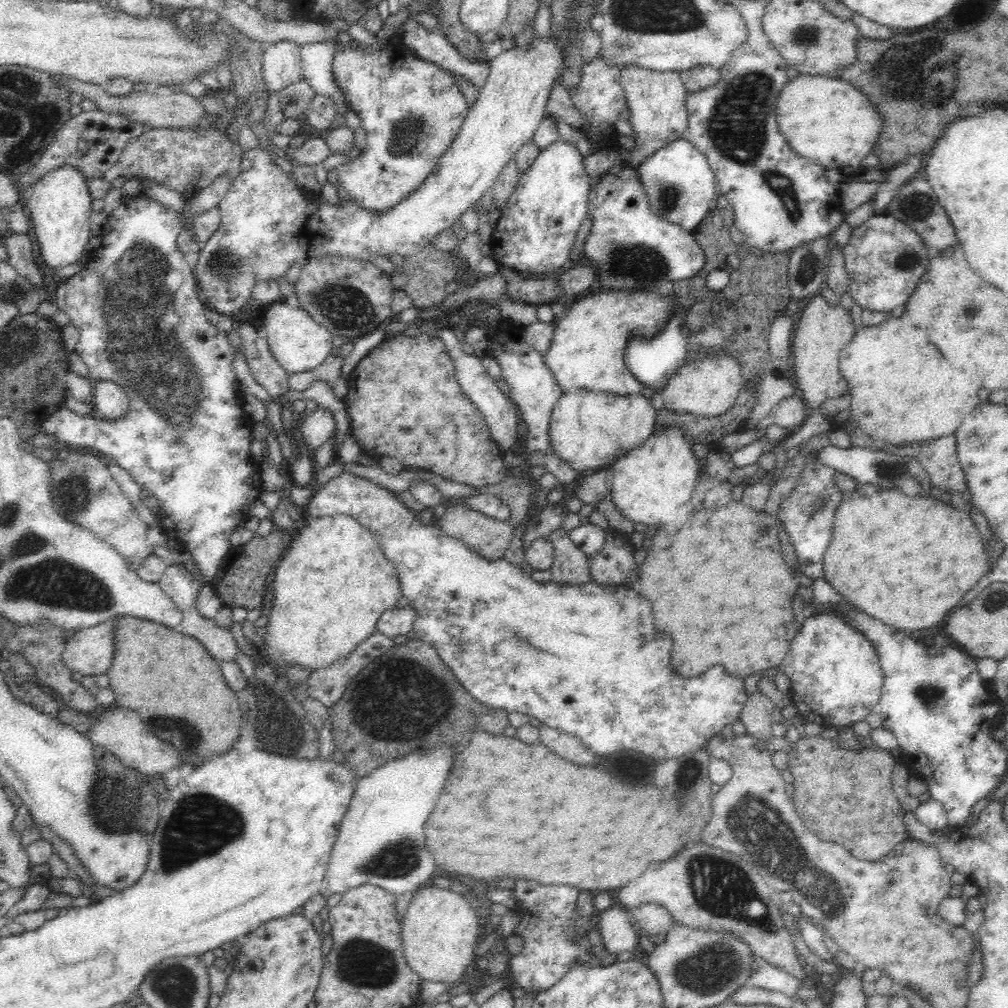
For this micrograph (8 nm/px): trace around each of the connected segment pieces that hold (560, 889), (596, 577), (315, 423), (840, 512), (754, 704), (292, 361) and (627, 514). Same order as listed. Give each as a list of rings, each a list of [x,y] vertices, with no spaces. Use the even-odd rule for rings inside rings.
[[[516,880],[514,894],[518,898],[519,907],[516,908],[520,916],[520,924],[515,930],[515,934],[524,941],[523,949],[511,956],[507,973],[512,975],[509,988],[525,988],[528,992],[539,992],[548,990],[554,986],[566,974],[566,970],[574,964],[574,960],[581,960],[586,964],[594,965],[594,954],[588,951],[587,931],[595,924],[597,915],[587,919],[576,917],[576,900],[580,895],[580,890],[572,886],[542,886],[534,880]],[[573,928],[580,937],[577,945],[566,939],[568,930]]]
[[[609,529],[604,548],[598,554],[589,558],[593,581],[601,585],[631,584],[631,587],[636,587],[640,568],[636,567],[636,562],[634,561],[635,551],[634,546],[630,543],[628,534]]]
[[[320,408],[312,412],[300,425],[298,434],[302,437],[302,442],[305,444],[305,448],[310,446],[312,450],[318,450],[325,442],[330,440],[330,435],[335,428],[335,420],[331,412],[324,408]]]
[[[874,484],[857,485],[853,491],[843,494],[843,498],[836,508],[834,524],[832,528],[832,539],[828,549],[822,556],[822,578],[826,580],[832,588],[848,603],[852,604],[854,610],[866,612],[869,617],[876,618],[890,627],[898,629],[906,634],[912,631],[919,632],[932,628],[938,622],[946,618],[946,614],[952,611],[952,608],[962,600],[966,594],[988,571],[989,561],[984,551],[984,546],[976,525],[969,516],[969,510],[966,506],[962,508],[952,508],[951,505],[944,504],[934,498],[910,498],[904,494],[894,491],[894,489],[882,490]]]
[[[758,690],[754,692],[753,696],[747,698],[739,714],[739,720],[746,730],[745,734],[756,737],[767,745],[773,736],[772,724],[776,722],[773,715],[775,709],[768,696],[764,696]]]
[[[289,301],[267,307],[263,327],[268,333],[267,344],[271,353],[287,373],[314,370],[328,358],[333,348],[333,335],[301,307]]]
[[[668,427],[657,435],[651,434],[642,444],[612,462],[609,467],[612,504],[632,525],[644,524],[648,528],[666,529],[675,533],[688,520],[688,514],[693,511],[693,506],[690,506],[692,493],[703,469],[703,462],[694,457],[691,445],[690,441],[686,441],[682,429]]]

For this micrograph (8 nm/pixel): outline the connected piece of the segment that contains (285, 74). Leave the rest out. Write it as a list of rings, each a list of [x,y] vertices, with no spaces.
[[[290,40],[271,43],[270,48],[263,51],[263,79],[268,90],[276,91],[303,79],[300,47]]]

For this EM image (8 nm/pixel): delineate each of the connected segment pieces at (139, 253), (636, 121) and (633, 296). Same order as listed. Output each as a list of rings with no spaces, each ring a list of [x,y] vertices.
[[[144,192],[138,196],[123,197],[120,205],[108,215],[107,221],[102,227],[101,246],[92,251],[84,270],[72,278],[68,278],[66,284],[58,286],[56,292],[56,307],[68,315],[70,323],[74,324],[78,330],[79,342],[74,352],[80,355],[88,367],[88,378],[92,383],[97,380],[108,380],[120,385],[129,399],[128,414],[118,421],[106,421],[96,419],[94,416],[82,417],[63,407],[54,416],[43,420],[41,425],[46,434],[55,438],[61,447],[87,449],[118,464],[142,489],[146,489],[147,492],[154,495],[159,503],[157,512],[159,524],[166,532],[170,532],[170,534],[174,532],[177,540],[181,543],[181,551],[190,553],[190,560],[195,564],[197,573],[202,575],[203,584],[210,584],[232,548],[230,535],[237,526],[243,525],[250,514],[249,506],[259,498],[264,489],[260,479],[259,464],[254,462],[250,456],[249,448],[253,441],[250,432],[254,422],[246,416],[246,412],[242,409],[243,400],[239,392],[238,378],[232,367],[236,352],[228,343],[228,336],[224,332],[220,332],[212,321],[206,319],[207,307],[204,302],[199,300],[193,269],[185,259],[186,253],[180,250],[177,243],[180,224],[179,214],[171,206],[160,204]]]
[[[627,65],[621,68],[620,82],[625,92],[625,99],[627,100],[627,107],[630,111],[629,123],[636,132],[637,147],[632,151],[627,149],[608,150],[602,149],[595,151],[593,154],[583,158],[584,171],[590,180],[598,178],[604,173],[606,168],[616,166],[616,164],[629,164],[630,166],[637,167],[646,156],[655,153],[660,148],[664,148],[672,141],[683,138],[685,130],[688,128],[689,110],[686,108],[686,89],[679,73],[652,71],[648,68],[636,67],[636,65]]]
[[[600,292],[580,298],[568,312],[554,322],[552,343],[544,354],[544,365],[556,379],[562,394],[578,389],[618,396],[638,394],[652,396],[652,388],[642,386],[626,369],[624,351],[626,343],[635,336],[652,337],[676,312],[676,298],[672,293],[660,296],[658,292]]]

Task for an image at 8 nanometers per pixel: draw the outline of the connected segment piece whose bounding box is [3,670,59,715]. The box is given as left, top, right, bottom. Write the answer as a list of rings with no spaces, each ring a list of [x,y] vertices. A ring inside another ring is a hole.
[[[7,670],[3,675],[8,689],[20,702],[47,715],[54,715],[59,710],[58,702],[50,694],[46,694],[42,688],[38,688],[34,682],[28,681],[18,685],[12,670]]]

